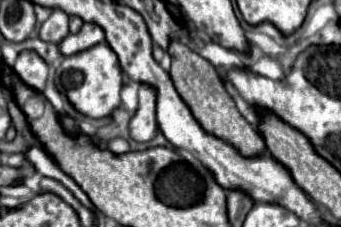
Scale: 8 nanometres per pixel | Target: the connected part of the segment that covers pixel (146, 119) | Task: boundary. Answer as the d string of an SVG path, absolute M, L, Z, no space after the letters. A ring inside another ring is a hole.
M140 86L140 104L130 118L130 136L136 142L150 142L158 134L156 122L156 94L150 86Z

